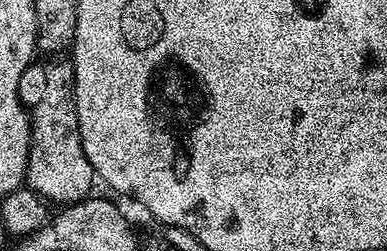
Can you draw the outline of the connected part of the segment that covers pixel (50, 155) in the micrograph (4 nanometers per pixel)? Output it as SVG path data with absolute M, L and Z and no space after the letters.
M55 58L43 72L43 89L35 109L30 109L31 156L27 160L26 187L55 206L76 204L92 195L97 177L81 146L75 109L75 75L70 59Z

